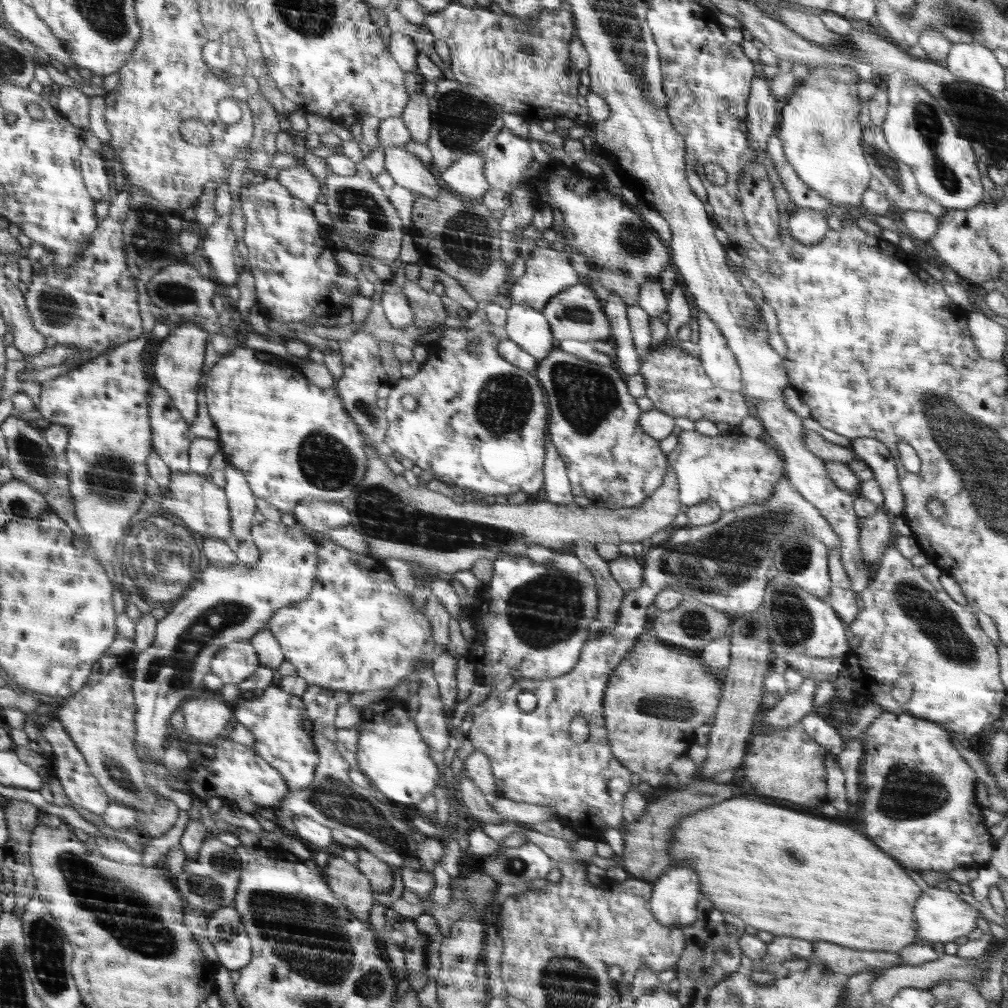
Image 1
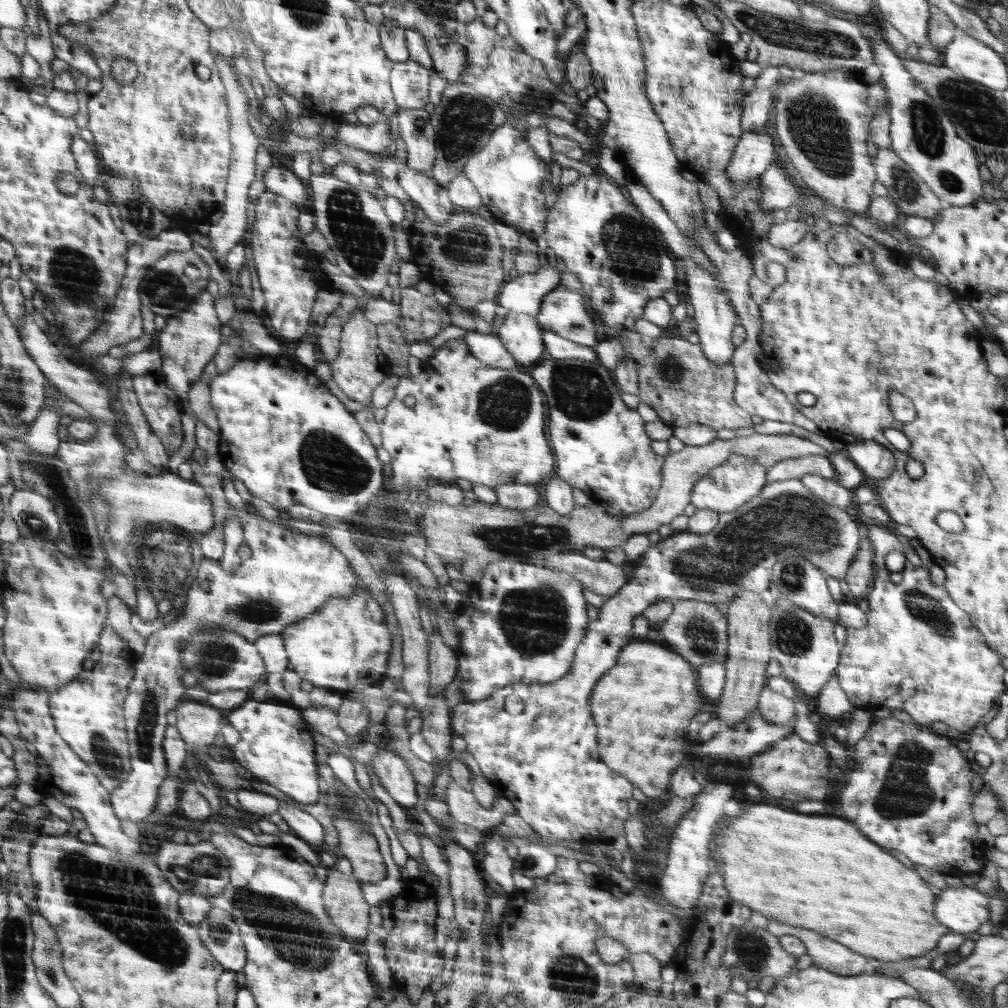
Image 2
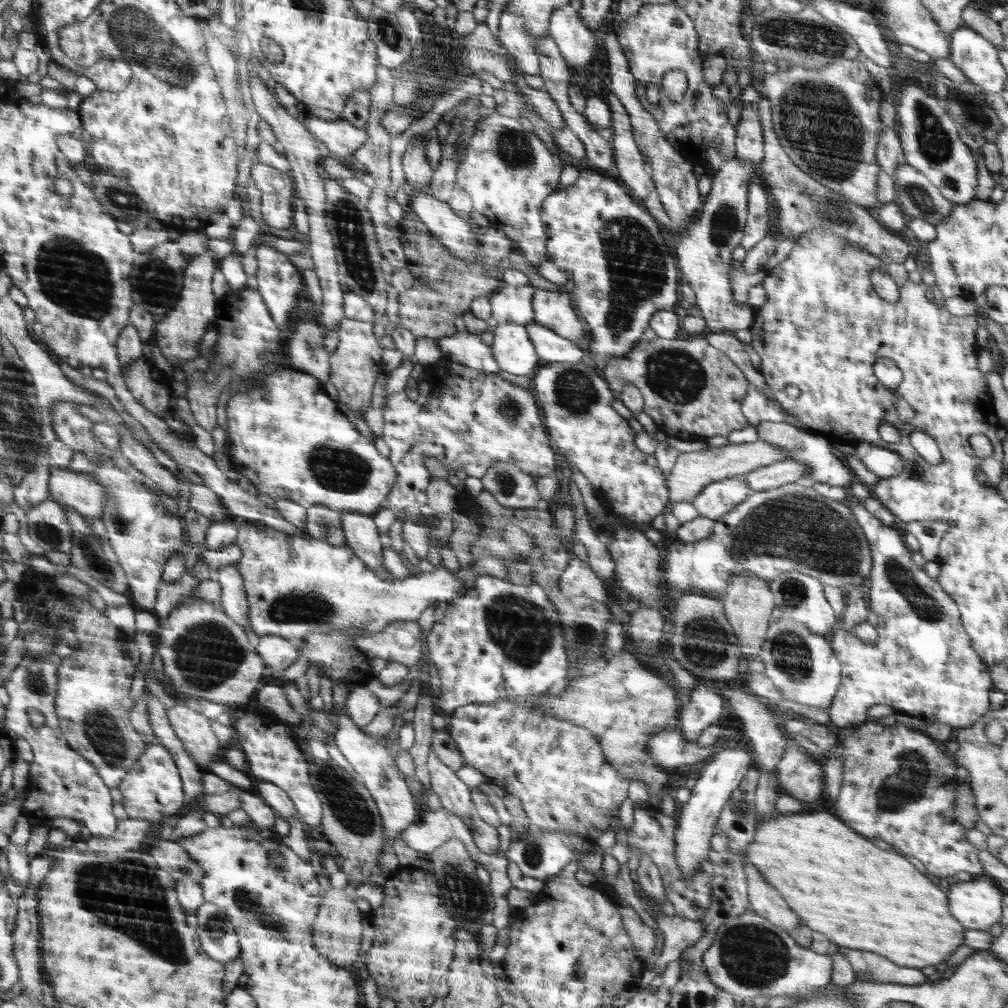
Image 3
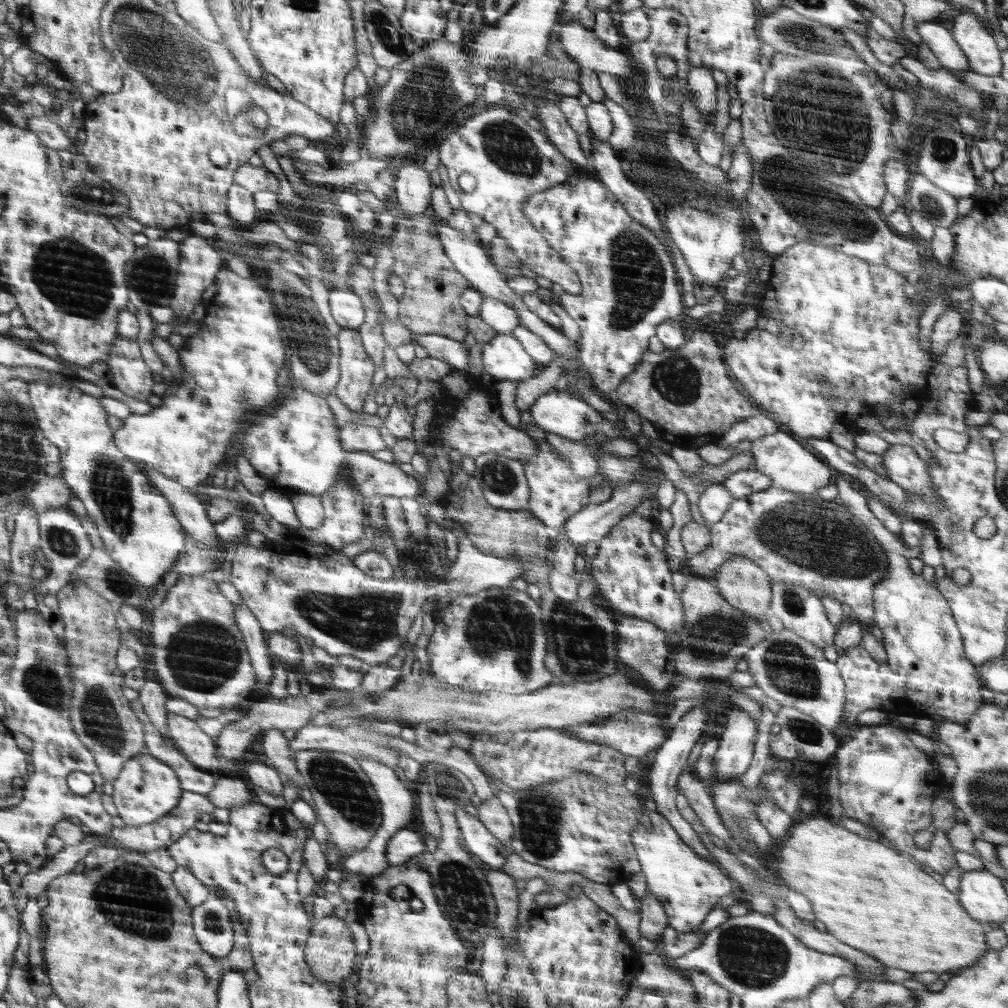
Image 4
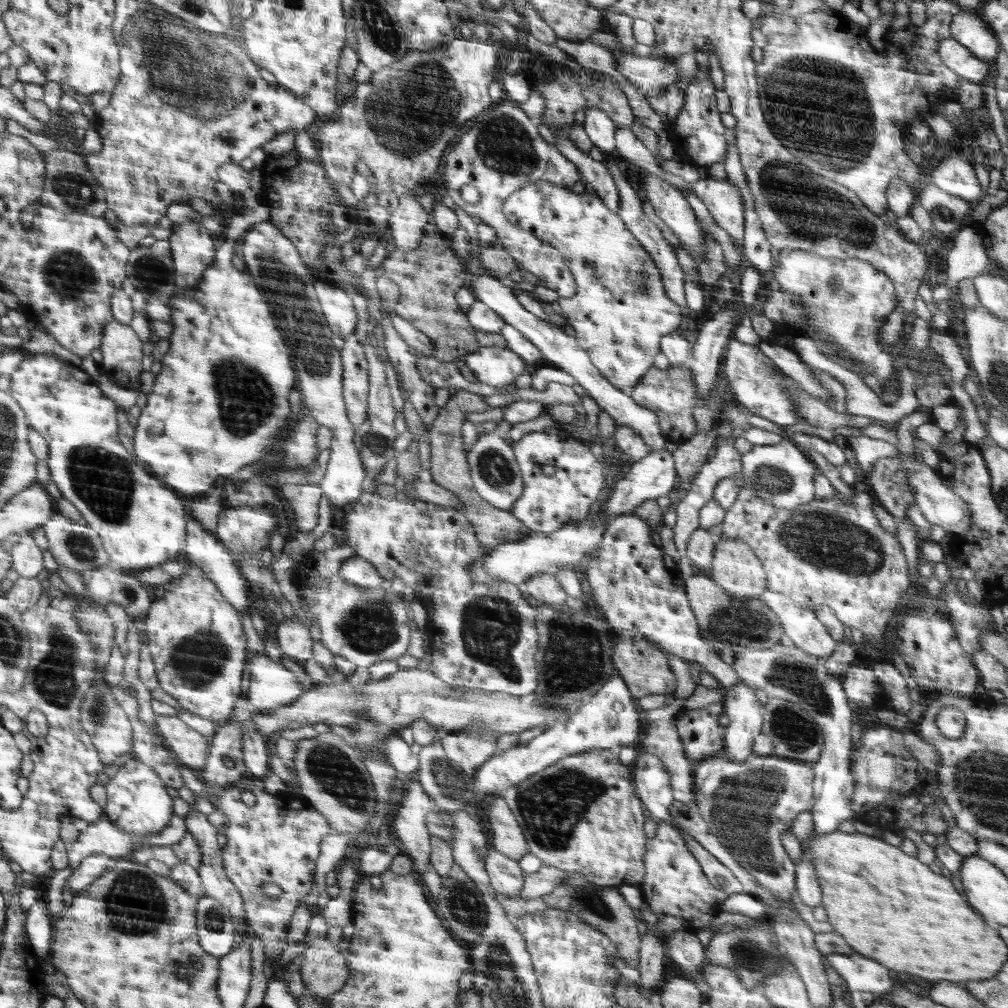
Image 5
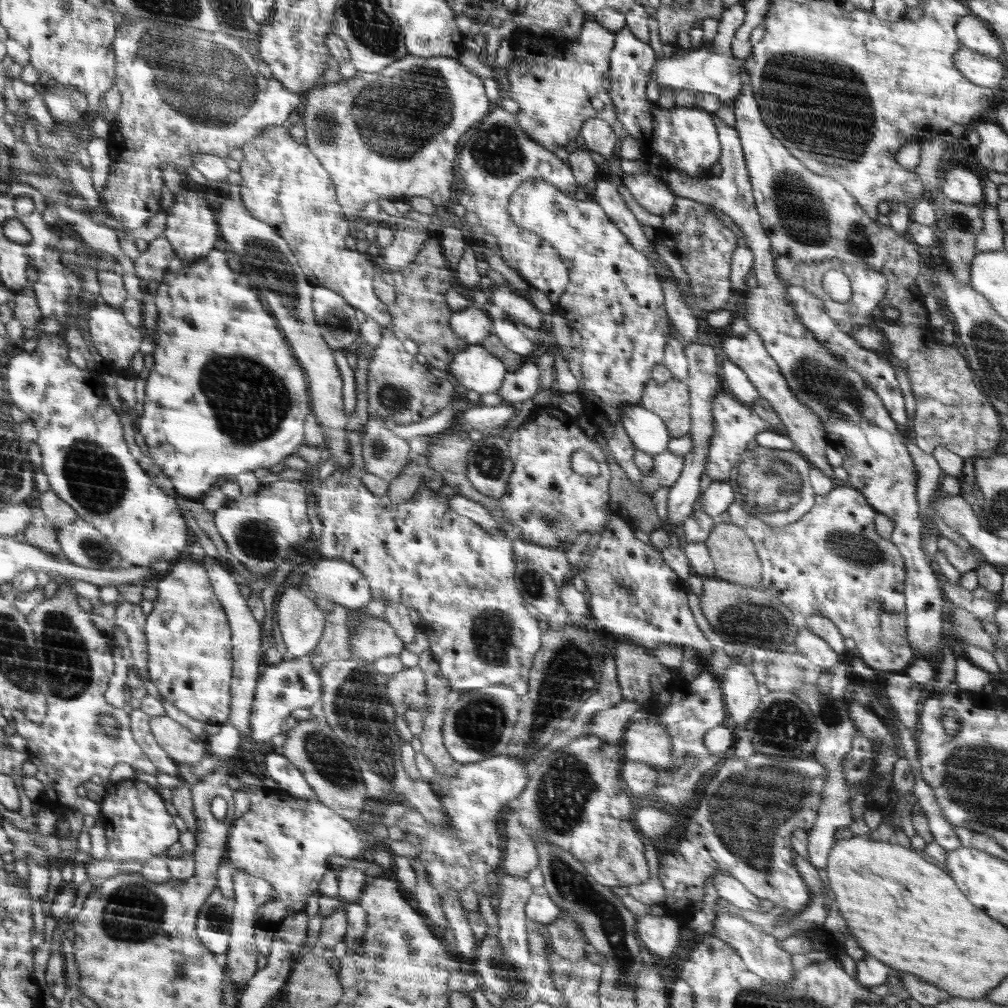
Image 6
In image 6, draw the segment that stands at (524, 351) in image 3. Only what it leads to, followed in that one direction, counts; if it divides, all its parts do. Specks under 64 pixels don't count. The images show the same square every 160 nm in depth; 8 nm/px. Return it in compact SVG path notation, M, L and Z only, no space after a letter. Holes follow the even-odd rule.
M470 345L458 353L447 370L466 390L475 390L480 395L496 392L501 388L506 374L504 361L480 345Z

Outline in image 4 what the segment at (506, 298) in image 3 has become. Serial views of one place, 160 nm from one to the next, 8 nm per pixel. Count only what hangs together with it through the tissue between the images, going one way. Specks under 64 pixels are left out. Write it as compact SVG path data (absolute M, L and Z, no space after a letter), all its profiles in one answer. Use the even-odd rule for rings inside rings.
M485 297L478 315L497 332L511 331L521 324L520 314L517 313L516 307L500 302L496 298Z

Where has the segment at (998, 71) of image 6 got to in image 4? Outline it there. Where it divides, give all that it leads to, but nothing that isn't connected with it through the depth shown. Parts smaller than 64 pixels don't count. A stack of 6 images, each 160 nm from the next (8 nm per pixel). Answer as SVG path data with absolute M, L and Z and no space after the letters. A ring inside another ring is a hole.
M934 20L926 21L917 24L915 29L917 30L915 40L920 45L928 44L928 48L934 52L943 69L953 73L970 70L966 55L944 24L940 25Z

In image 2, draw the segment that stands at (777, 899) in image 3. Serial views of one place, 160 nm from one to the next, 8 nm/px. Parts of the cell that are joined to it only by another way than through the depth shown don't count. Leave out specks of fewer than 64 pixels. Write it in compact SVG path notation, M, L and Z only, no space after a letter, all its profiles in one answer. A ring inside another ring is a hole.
M768 920L766 932L770 932L776 938L786 935L799 938L803 942L807 954L811 957L812 965L840 976L862 974L868 964L869 958L866 956L853 952L850 948L838 944L834 940L828 940L820 934L814 934L812 930L792 928L788 924Z

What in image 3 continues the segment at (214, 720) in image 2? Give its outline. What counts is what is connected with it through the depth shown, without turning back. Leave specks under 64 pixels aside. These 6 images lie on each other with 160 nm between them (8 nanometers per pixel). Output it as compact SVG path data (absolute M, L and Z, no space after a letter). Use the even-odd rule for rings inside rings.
M181 703L167 709L169 723L183 747L192 755L201 769L207 771L214 754L220 750L210 720L200 711Z

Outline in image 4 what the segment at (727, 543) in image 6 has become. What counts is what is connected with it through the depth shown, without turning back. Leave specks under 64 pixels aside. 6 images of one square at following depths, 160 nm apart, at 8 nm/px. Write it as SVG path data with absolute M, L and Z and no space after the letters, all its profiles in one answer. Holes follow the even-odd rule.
M730 558L717 568L718 592L740 612L766 622L771 601L769 576L748 558Z

